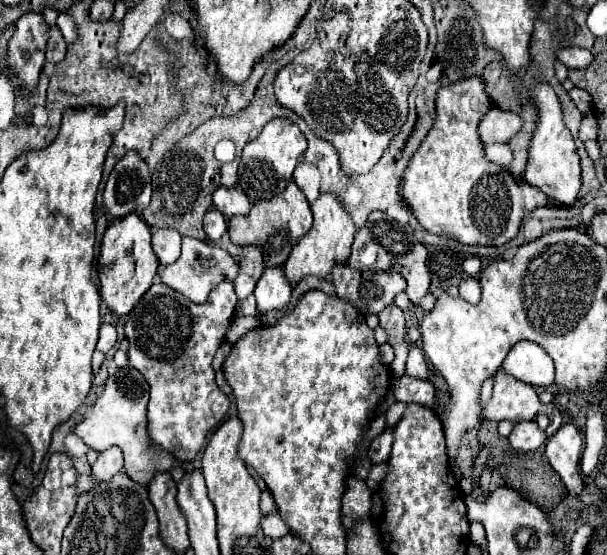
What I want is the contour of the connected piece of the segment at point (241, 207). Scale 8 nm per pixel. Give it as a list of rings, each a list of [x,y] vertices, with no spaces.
[[[220,186],[214,194],[214,208],[230,220],[232,216],[246,216],[250,212],[250,202],[248,196],[236,188],[224,188]]]

